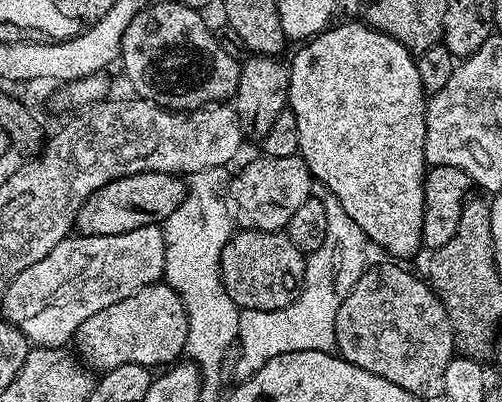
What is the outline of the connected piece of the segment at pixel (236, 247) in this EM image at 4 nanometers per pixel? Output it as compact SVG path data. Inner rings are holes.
M237 230L227 242L221 258L221 281L238 309L279 310L293 304L305 281L306 253L299 251L284 231Z

